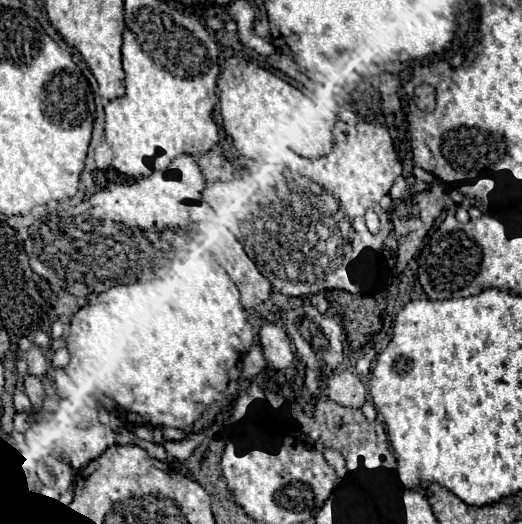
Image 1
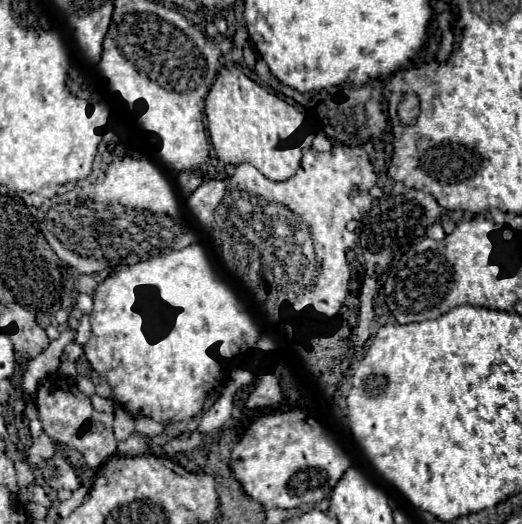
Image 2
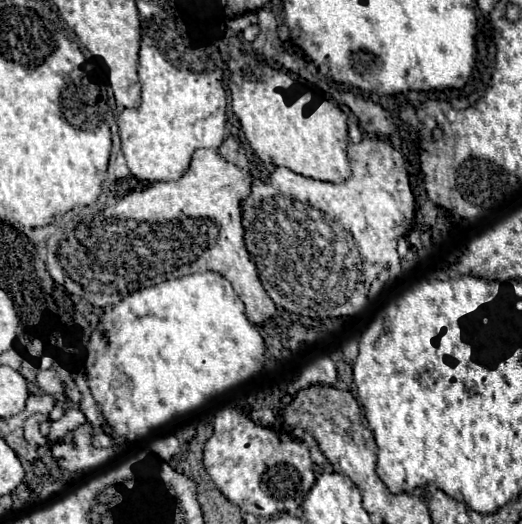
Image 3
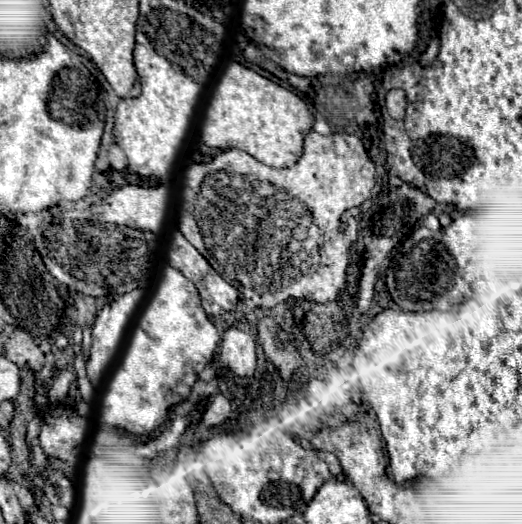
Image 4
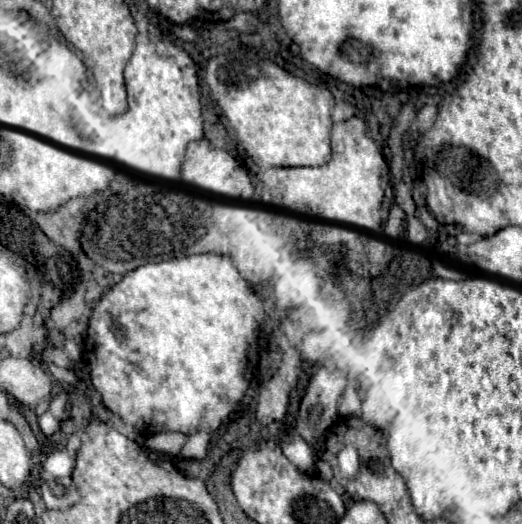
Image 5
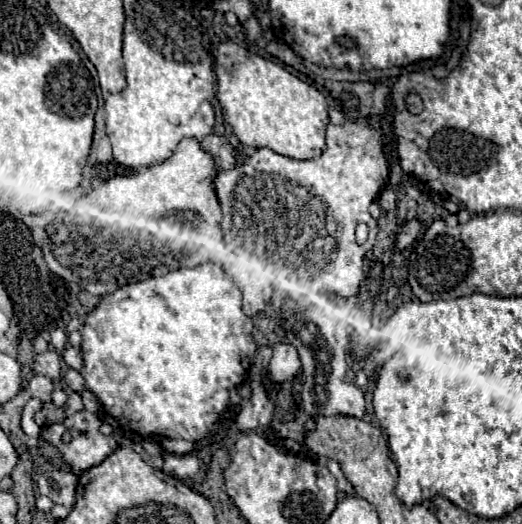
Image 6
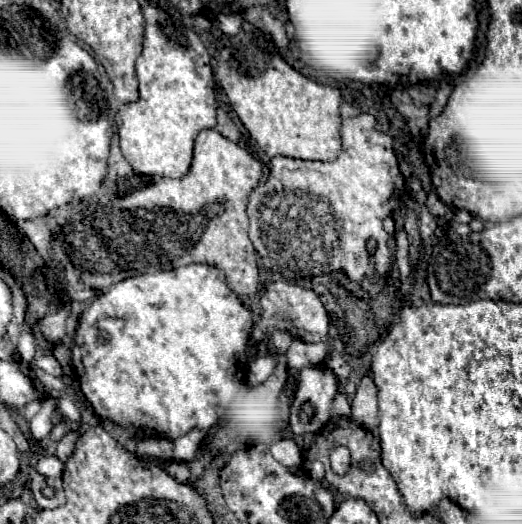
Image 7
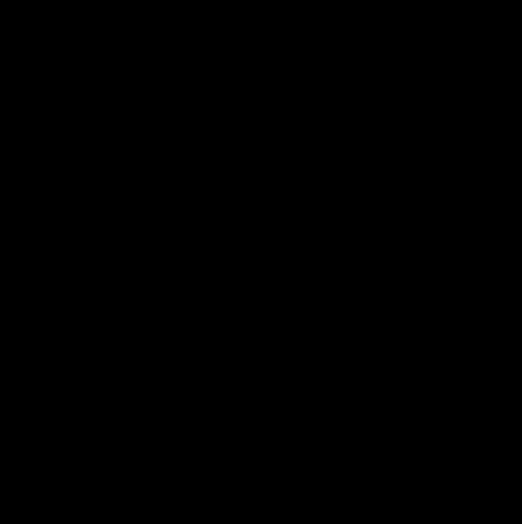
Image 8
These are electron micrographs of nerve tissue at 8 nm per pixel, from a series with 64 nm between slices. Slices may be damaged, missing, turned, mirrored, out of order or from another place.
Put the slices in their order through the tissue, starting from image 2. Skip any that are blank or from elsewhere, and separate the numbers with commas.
2, 4, 1, 6, 3, 7, 5

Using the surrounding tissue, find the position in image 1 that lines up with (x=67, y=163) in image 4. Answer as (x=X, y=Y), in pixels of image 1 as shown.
(x=56, y=162)

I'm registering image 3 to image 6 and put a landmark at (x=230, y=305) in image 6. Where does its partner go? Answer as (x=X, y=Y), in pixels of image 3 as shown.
(x=232, y=317)

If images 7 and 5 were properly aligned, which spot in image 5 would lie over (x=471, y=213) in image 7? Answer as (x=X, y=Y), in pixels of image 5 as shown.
(x=458, y=225)

